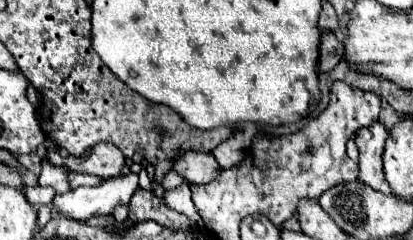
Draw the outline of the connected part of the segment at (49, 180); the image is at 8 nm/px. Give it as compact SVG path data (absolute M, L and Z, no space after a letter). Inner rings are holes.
M43 159L43 169L41 169L41 175L39 175L39 185L49 185L57 193L67 193L69 187L71 187L67 183L67 175L69 175L67 167L53 167L53 165L47 163L47 159Z

